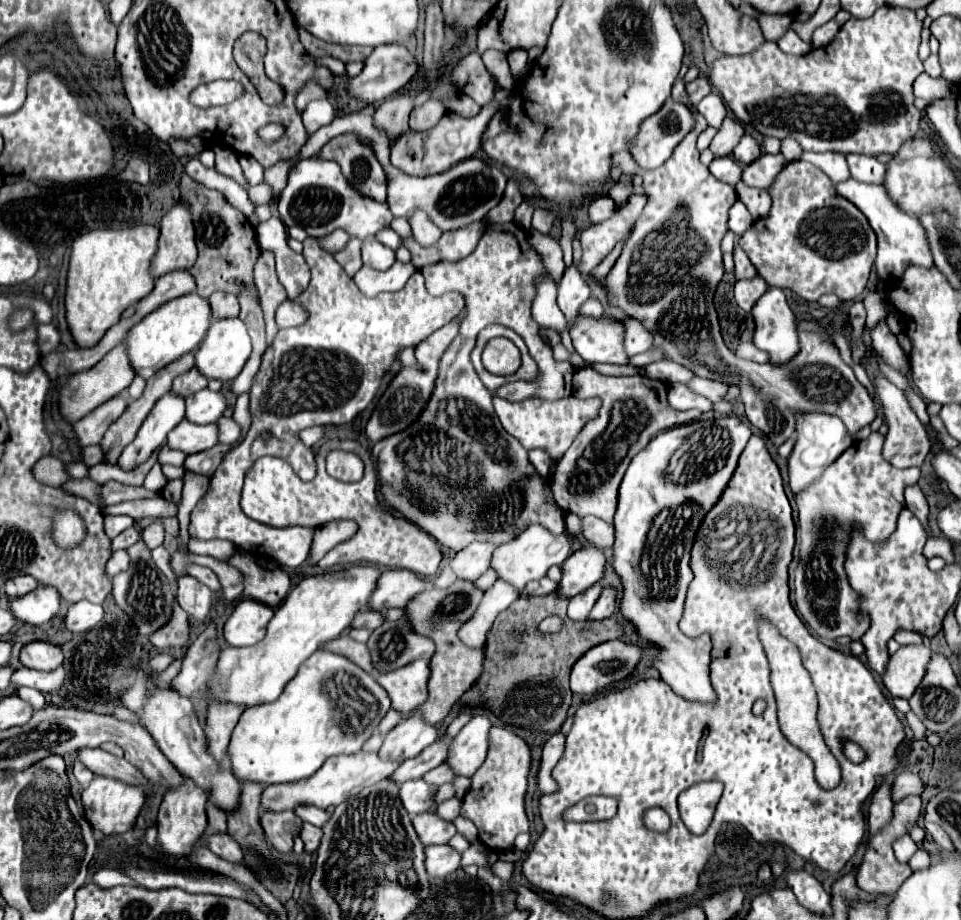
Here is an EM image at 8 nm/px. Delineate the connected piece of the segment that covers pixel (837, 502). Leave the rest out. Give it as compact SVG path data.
M872 432L870 438L854 442L834 464L830 464L824 474L814 480L806 490L796 494L796 506L798 506L798 522L800 522L800 562L794 572L794 596L796 596L796 608L802 614L802 618L810 624L810 628L826 638L836 640L838 636L850 636L852 640L860 640L866 630L870 628L870 616L860 610L860 594L850 586L848 574L844 570L848 544L852 538L852 532L858 528L866 540L874 544L884 544L892 532L896 530L896 518L900 510L904 508L904 488L910 484L916 484L920 478L920 468L894 468L890 462L882 458L882 446L884 436L878 432Z

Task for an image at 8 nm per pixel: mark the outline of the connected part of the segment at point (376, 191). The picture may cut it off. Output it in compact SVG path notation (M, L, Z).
M356 134L332 138L322 146L318 158L338 162L354 190L376 202L386 202L386 174L372 148L362 144Z

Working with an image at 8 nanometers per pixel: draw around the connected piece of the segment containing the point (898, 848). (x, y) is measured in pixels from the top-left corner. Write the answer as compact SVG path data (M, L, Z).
M906 834L906 836L896 838L896 840L894 840L894 844L892 844L892 848L894 848L896 858L898 858L898 860L902 860L902 862L908 862L908 858L918 850L918 846L912 842L912 838L910 838L908 834Z

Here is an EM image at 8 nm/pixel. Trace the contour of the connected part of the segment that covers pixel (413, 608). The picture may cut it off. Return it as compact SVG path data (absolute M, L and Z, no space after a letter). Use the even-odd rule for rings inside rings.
M456 580L452 586L444 590L430 590L418 594L410 606L406 606L406 616L414 624L414 630L422 636L428 636L436 642L436 654L430 660L430 684L428 684L428 700L420 706L426 720L438 724L442 722L460 696L478 680L484 666L484 648L470 648L458 638L458 630L464 626L464 610L476 610L484 590L476 588L468 580Z

